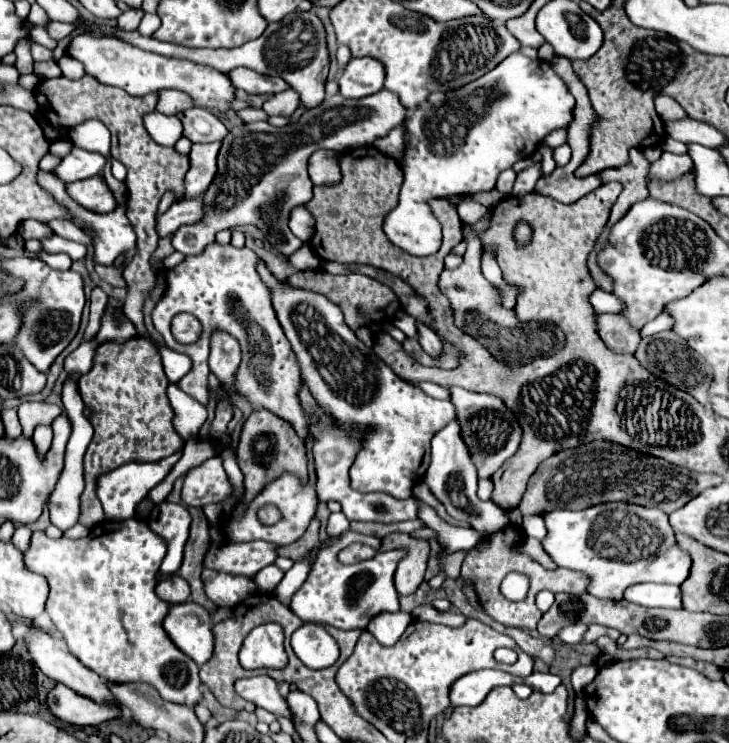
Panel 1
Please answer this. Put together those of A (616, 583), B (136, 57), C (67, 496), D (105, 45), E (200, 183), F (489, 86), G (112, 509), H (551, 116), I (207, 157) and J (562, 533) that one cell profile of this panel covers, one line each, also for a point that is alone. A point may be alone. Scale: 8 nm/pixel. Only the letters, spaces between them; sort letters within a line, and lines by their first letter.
A J
B D
C
E I
F H
G

